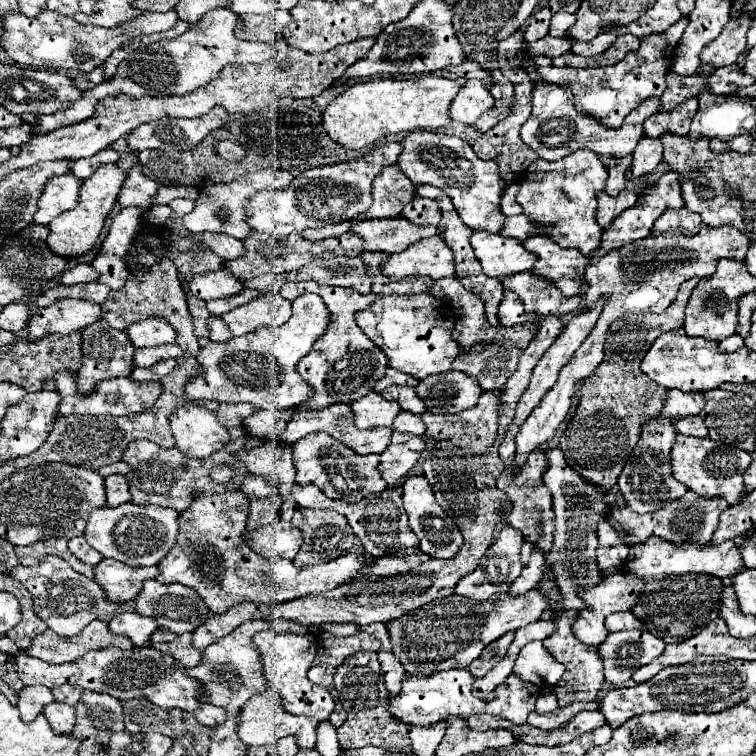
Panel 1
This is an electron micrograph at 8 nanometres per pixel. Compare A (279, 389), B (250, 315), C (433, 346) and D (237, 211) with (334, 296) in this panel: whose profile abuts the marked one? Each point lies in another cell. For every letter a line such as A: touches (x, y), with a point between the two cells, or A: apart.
A: touches (313, 344)
B: touches (285, 298)
C: touches (366, 334)
D: apart

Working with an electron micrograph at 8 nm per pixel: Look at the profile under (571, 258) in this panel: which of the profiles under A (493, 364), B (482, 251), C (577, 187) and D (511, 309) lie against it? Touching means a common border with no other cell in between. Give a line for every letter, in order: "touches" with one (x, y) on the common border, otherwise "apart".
A: apart
B: touches (529, 253)
C: touches (562, 246)
D: apart

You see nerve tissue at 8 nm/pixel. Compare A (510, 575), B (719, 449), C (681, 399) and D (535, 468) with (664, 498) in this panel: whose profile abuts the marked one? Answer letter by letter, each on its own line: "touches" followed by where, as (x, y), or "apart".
A: apart
B: touches (669, 465)
C: touches (666, 418)
D: apart

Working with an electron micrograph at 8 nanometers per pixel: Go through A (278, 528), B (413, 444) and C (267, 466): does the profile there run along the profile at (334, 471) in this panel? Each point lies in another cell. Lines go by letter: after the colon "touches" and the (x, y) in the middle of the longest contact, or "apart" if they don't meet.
A: apart
B: touches (380, 471)
C: touches (293, 464)

